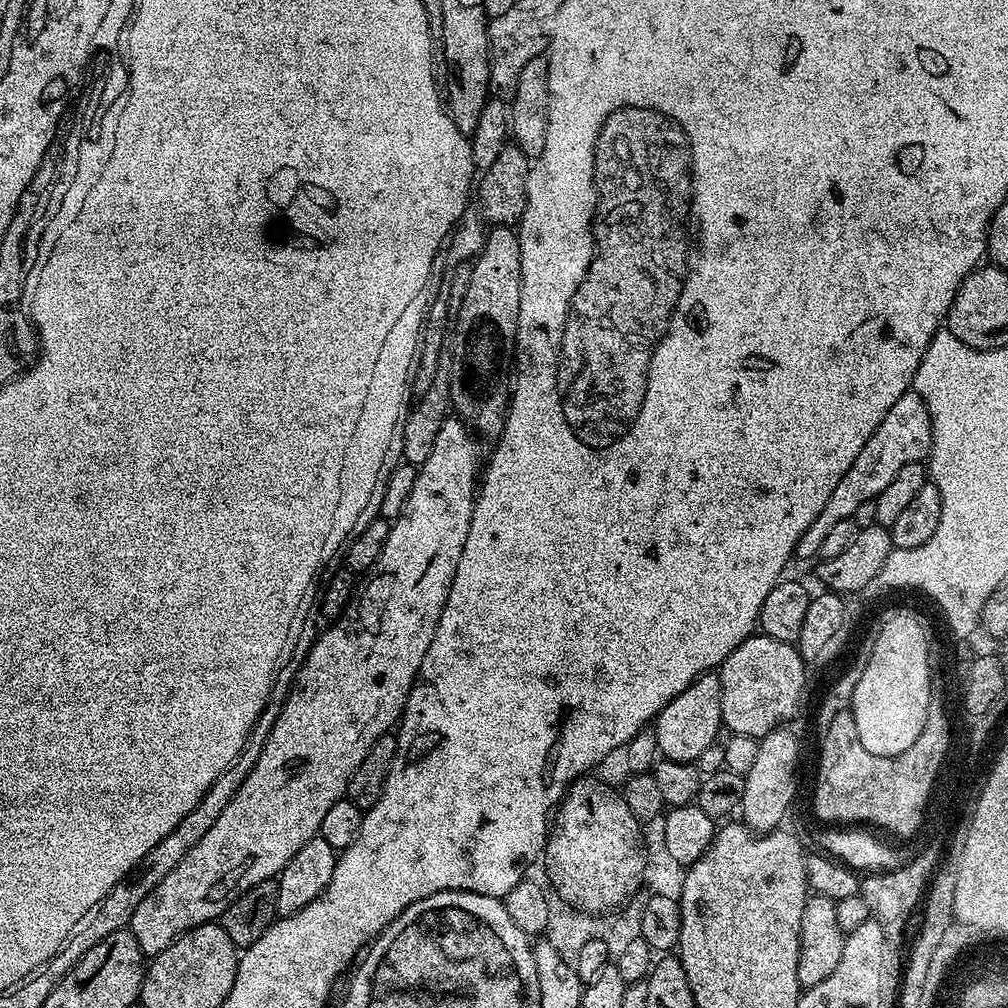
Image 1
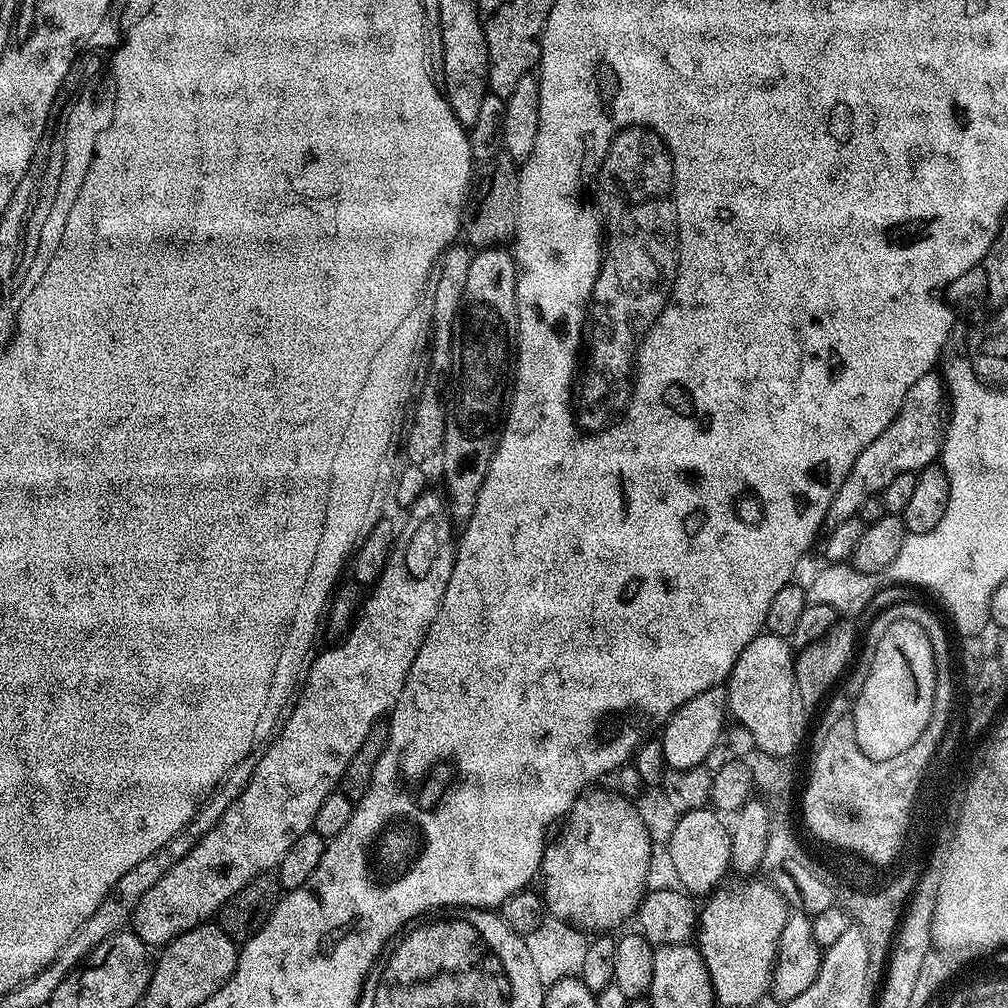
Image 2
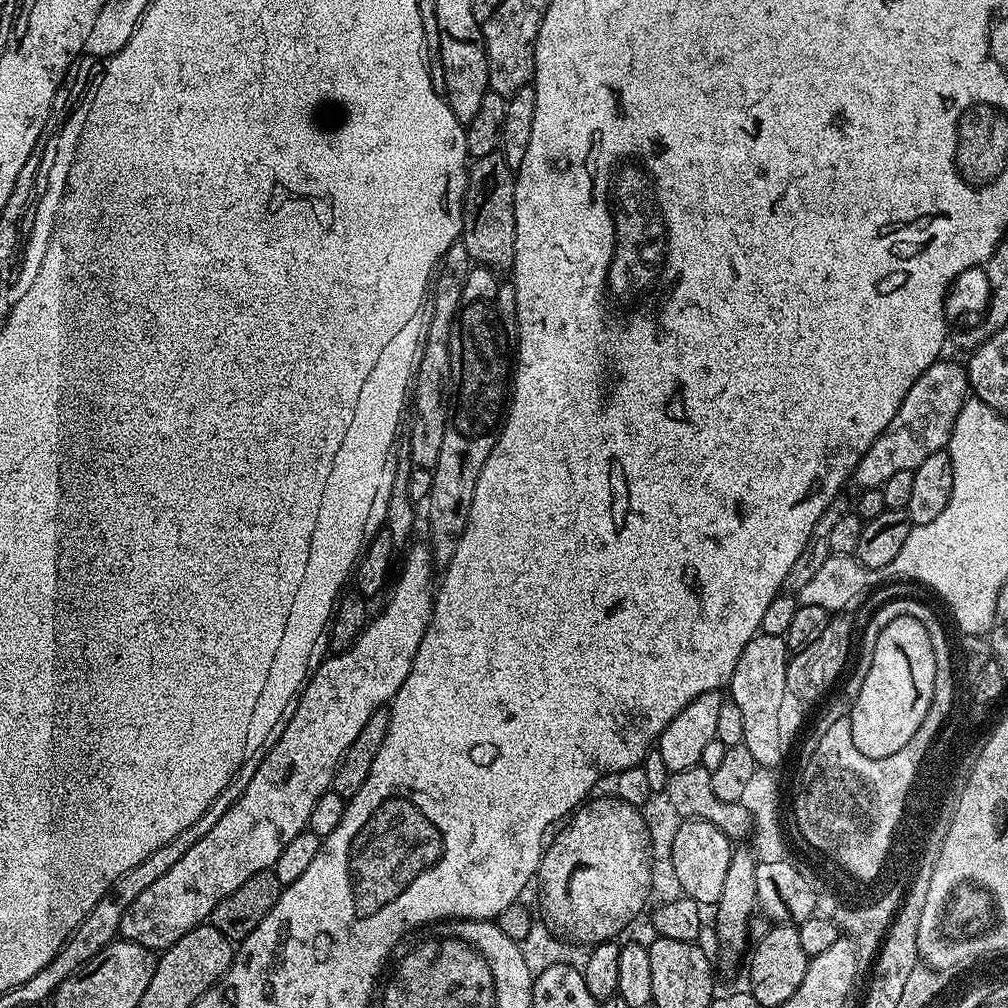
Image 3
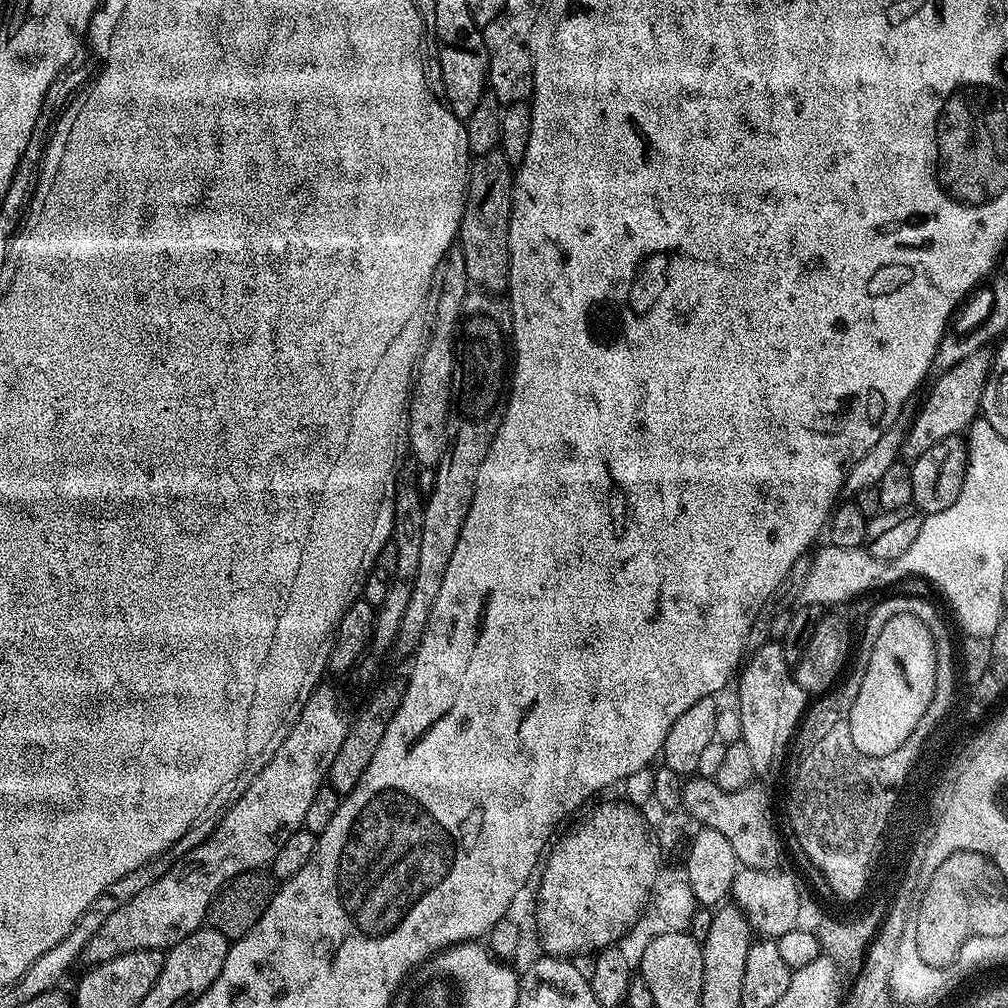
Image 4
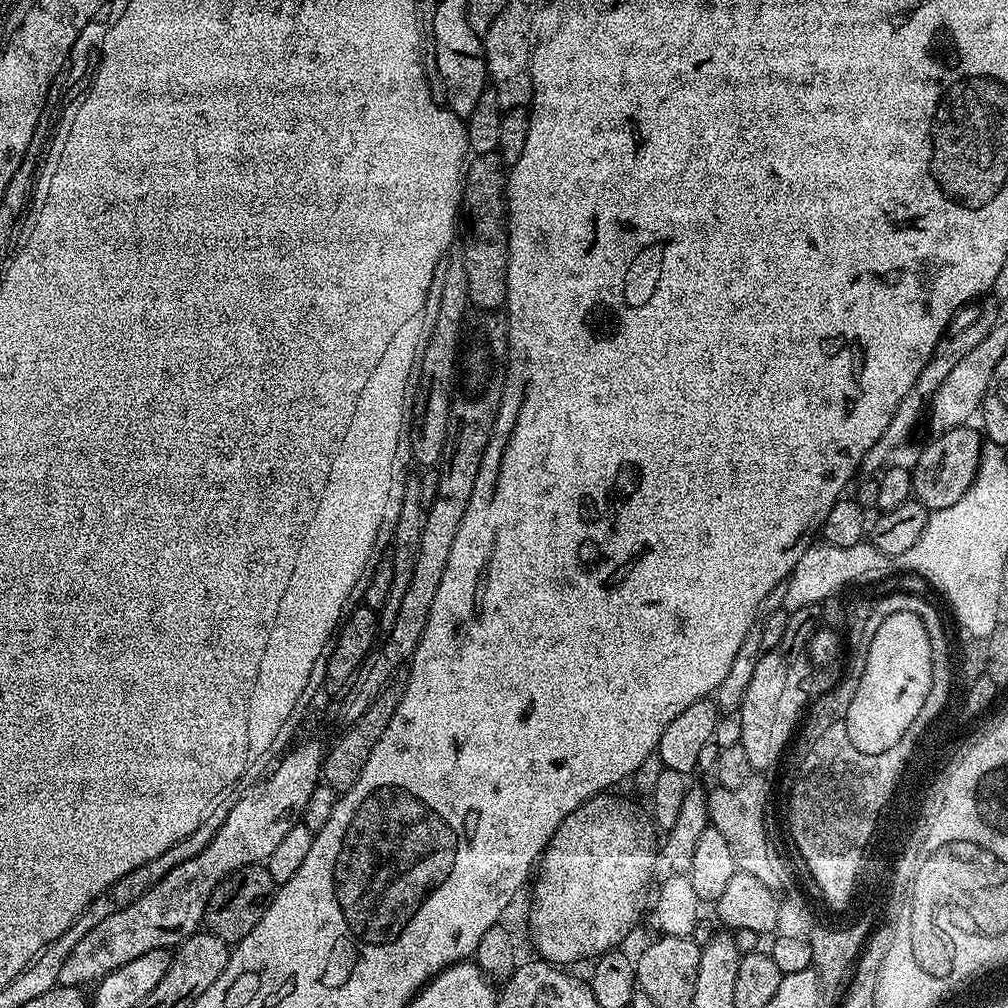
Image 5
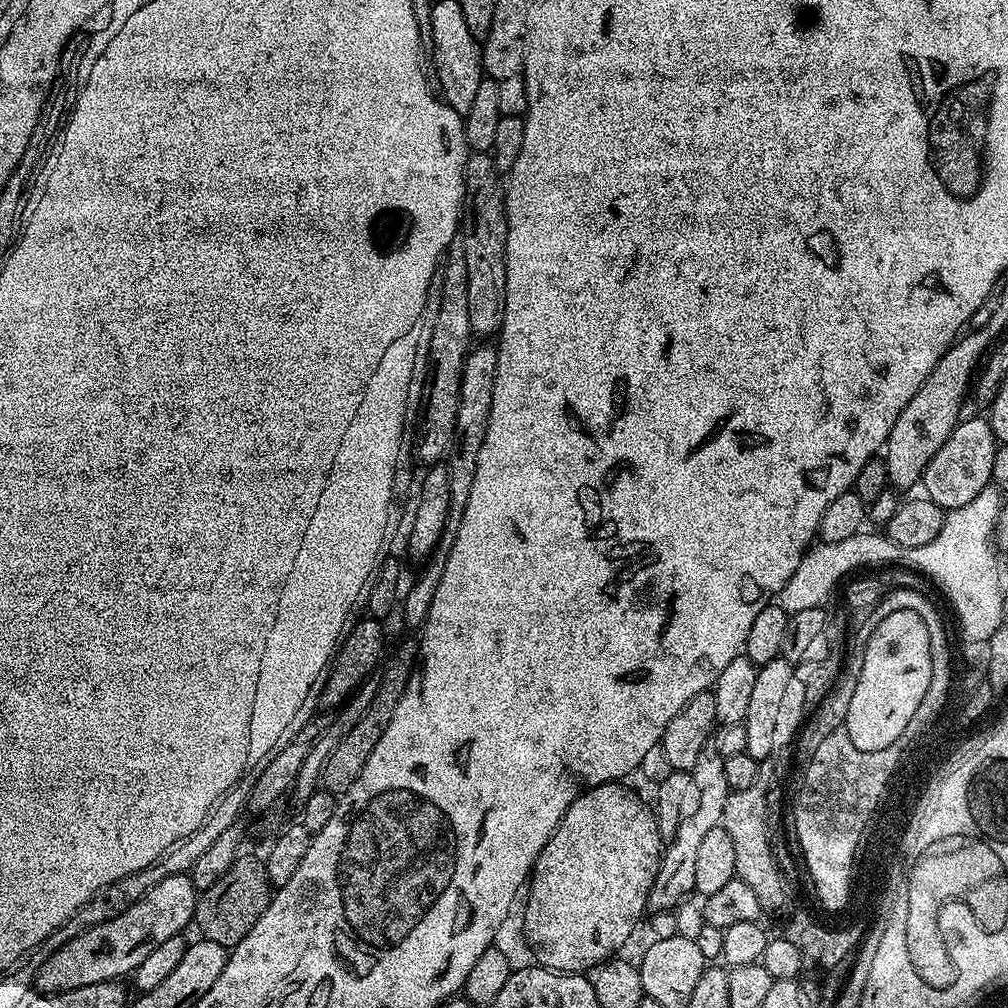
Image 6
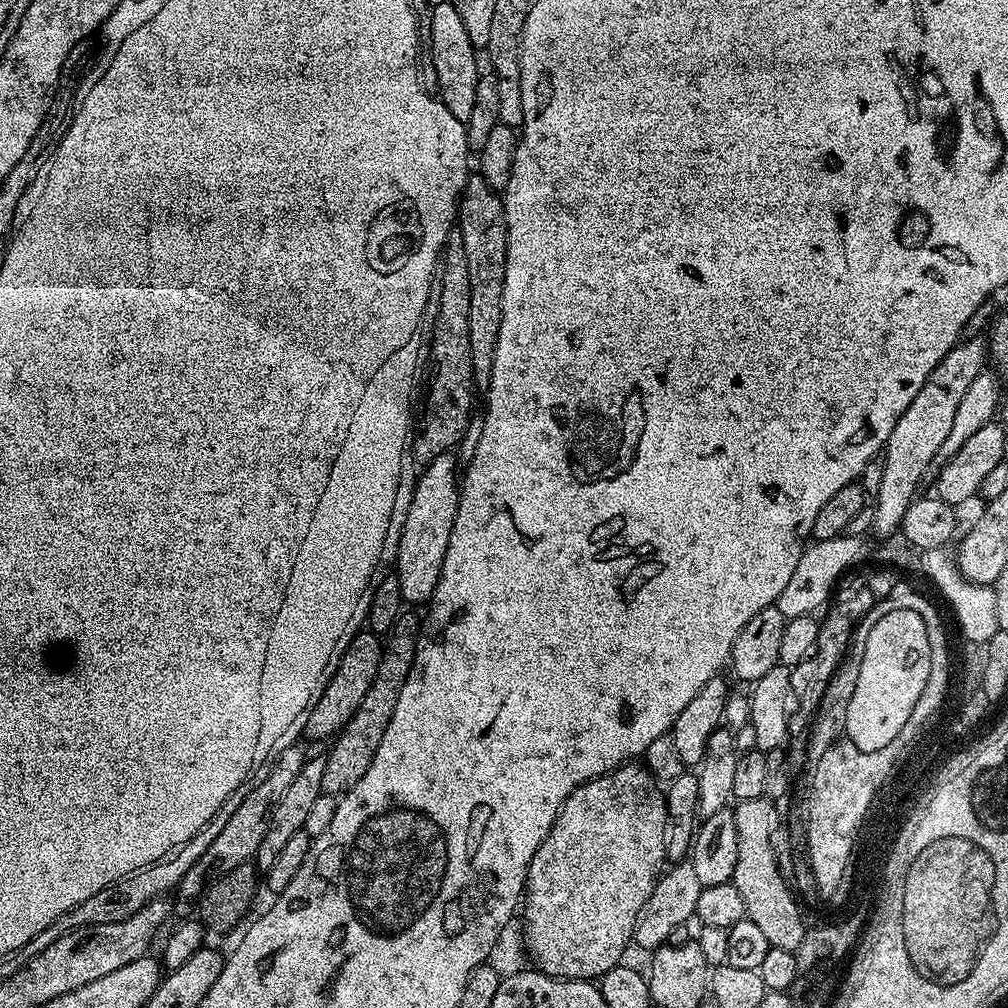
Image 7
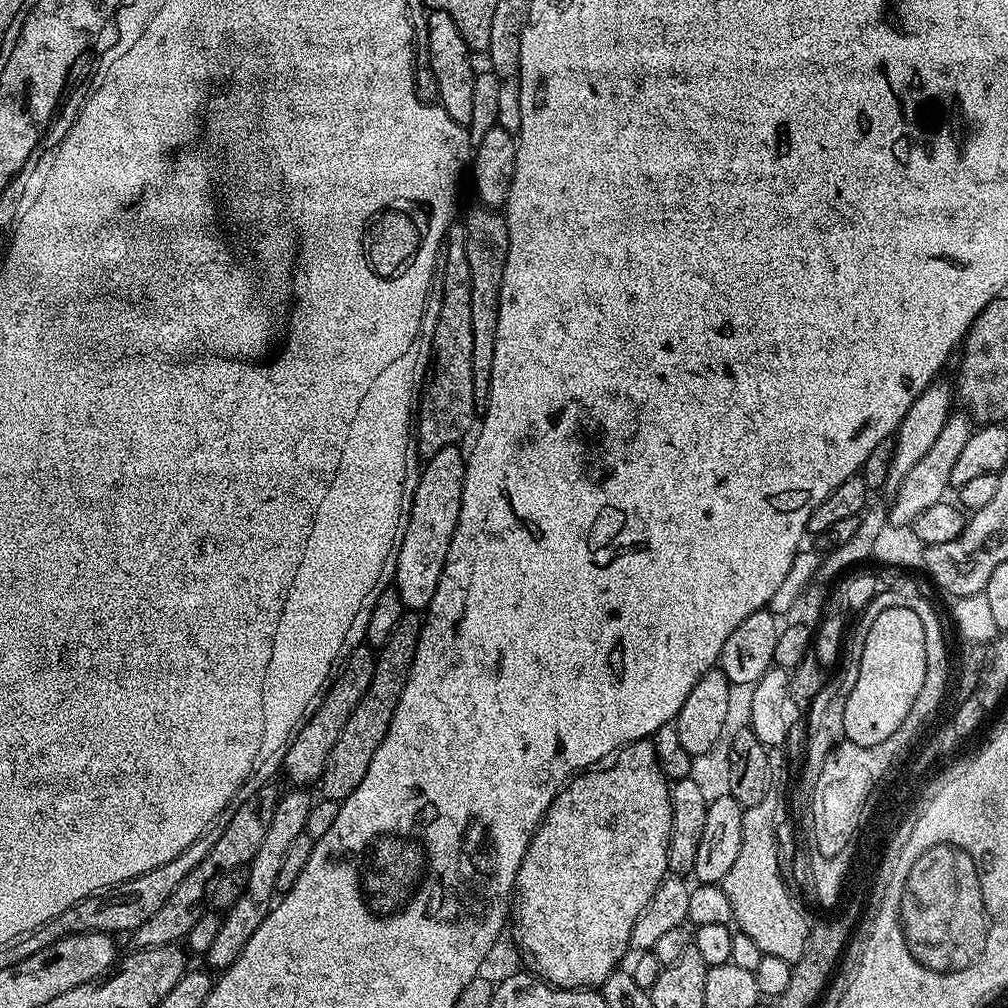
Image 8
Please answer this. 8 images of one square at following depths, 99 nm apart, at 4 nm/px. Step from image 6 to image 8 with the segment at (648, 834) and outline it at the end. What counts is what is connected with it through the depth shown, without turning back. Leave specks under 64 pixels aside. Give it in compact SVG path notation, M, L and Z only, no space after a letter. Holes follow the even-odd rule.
M647 739L635 740L632 744L624 745L611 757L610 762L573 775L567 781L566 786L561 788L552 805L548 807L544 820L537 826L531 842L528 843L526 858L522 858L522 866L516 875L514 903L510 908L510 932L512 928L513 940L511 943L517 951L523 967L531 975L557 988L592 990L603 985L604 979L621 967L620 959L630 952L632 931L634 922L638 922L638 914L642 914L642 910L646 910L646 902L650 902L650 898L654 898L654 890L658 890L664 877L669 875L668 839L672 825L669 787L670 781L664 775L664 771L660 769L660 763L656 757L655 743L651 739Z

